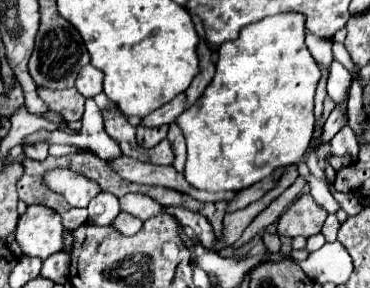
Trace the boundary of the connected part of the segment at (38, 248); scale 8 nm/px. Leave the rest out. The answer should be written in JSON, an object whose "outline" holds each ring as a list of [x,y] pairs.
{"outline":[[[30,205],[26,213],[20,217],[18,227],[16,227],[16,241],[22,249],[24,255],[28,257],[40,257],[42,261],[48,259],[50,255],[58,253],[64,249],[64,227],[60,221],[60,215],[48,207],[42,205]]]}

